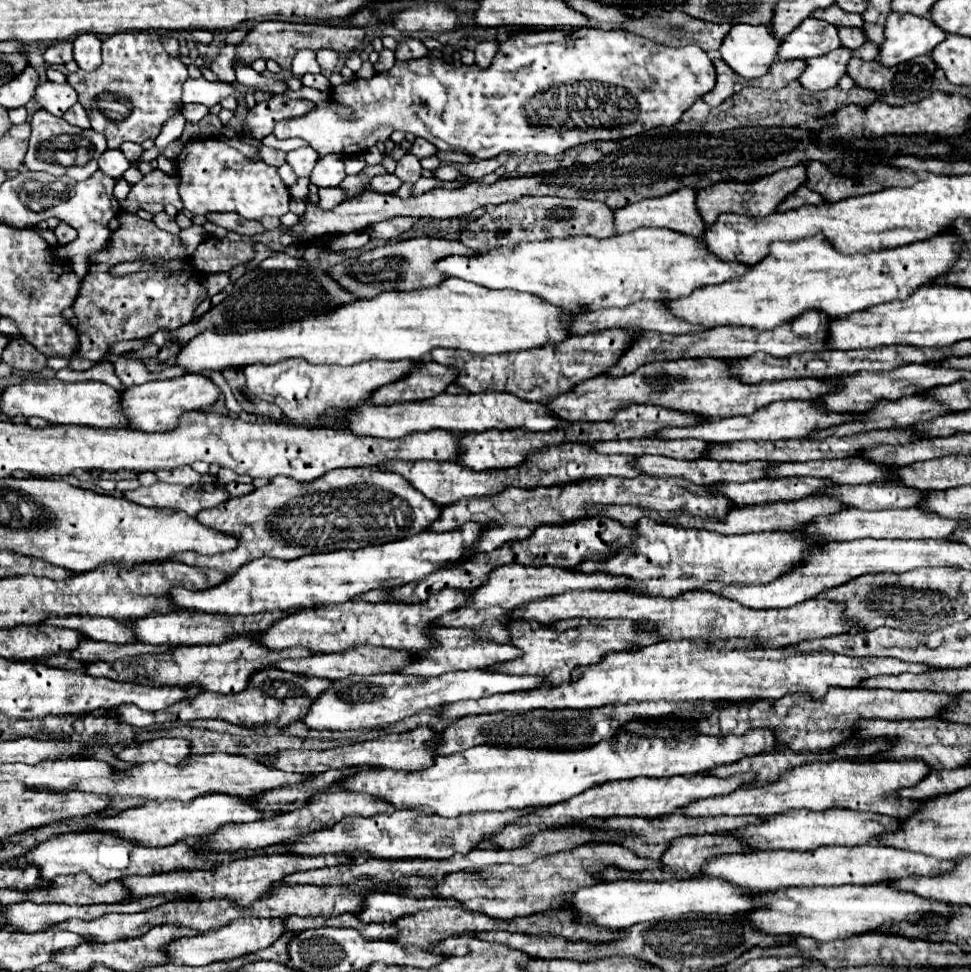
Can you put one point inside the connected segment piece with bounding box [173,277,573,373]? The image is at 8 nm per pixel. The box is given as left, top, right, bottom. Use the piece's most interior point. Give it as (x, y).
(456, 314)

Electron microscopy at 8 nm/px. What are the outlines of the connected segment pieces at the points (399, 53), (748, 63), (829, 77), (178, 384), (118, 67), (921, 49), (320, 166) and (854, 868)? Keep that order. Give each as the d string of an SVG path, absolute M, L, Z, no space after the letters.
M405 37L395 51L397 61L409 61L409 59L419 59L427 55L431 55L431 51L419 39L413 39L413 37Z
M733 25L721 45L721 57L729 63L729 67L739 73L741 77L755 79L763 77L775 61L779 61L779 47L781 41L773 35L771 25Z
M841 45L833 53L809 59L805 73L799 77L801 85L811 93L835 87L839 79L847 73L847 63L851 57L853 57L853 51Z
M181 375L167 381L149 381L121 391L121 411L135 431L163 431L177 425L177 417L189 409L205 409L219 397L219 387L205 375Z
M117 33L99 37L103 50L101 67L93 73L79 69L67 75L67 81L79 93L79 103L89 113L91 127L107 137L109 149L119 149L125 141L155 141L169 117L181 113L187 65L163 49L157 33Z
M891 13L885 23L885 43L879 61L883 65L899 65L917 55L931 53L947 33L927 17L913 13Z
M323 155L319 157L313 173L311 173L311 183L317 187L337 187L345 179L345 167L343 159L339 155Z
M859 845L859 847L817 847L815 851L751 851L751 853L727 853L709 857L701 869L701 877L713 877L731 885L753 885L741 887L747 891L773 891L781 887L815 887L815 885L873 885L889 879L903 879L909 875L939 875L949 871L953 861L937 861L921 853L899 851L881 845Z

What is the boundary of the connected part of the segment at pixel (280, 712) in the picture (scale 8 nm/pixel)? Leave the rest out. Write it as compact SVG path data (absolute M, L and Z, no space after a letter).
M273 667L257 671L249 677L247 689L235 695L217 695L217 693L201 693L193 699L185 699L179 703L179 719L195 721L195 719L223 719L233 725L253 727L253 725L289 725L309 709L309 701L321 693L321 689L329 687L329 679L305 677L295 673L283 673Z

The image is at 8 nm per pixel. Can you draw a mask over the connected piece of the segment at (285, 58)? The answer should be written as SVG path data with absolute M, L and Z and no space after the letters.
M263 21L257 23L243 43L237 47L237 59L251 65L257 57L273 59L281 65L281 69L291 69L291 61L299 49L333 49L337 53L347 53L361 47L365 39L365 27L333 27L319 23L287 23L287 21Z

